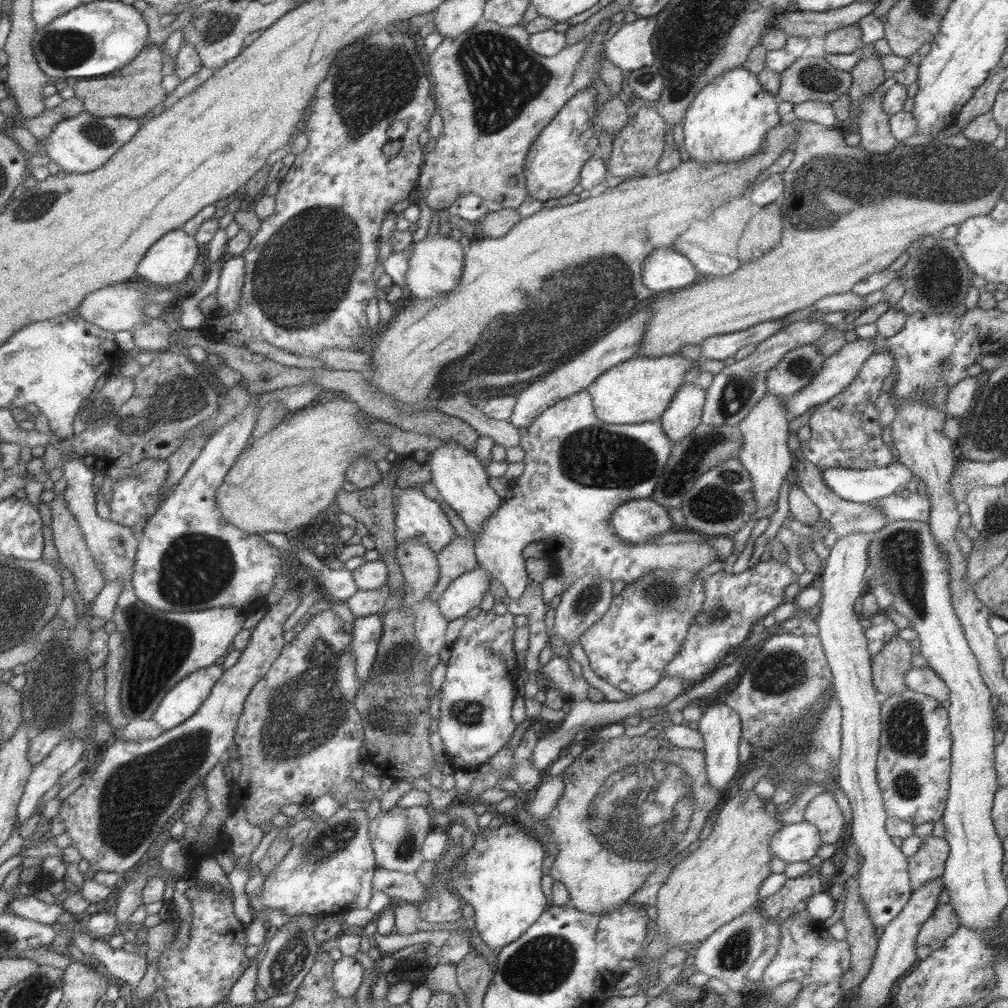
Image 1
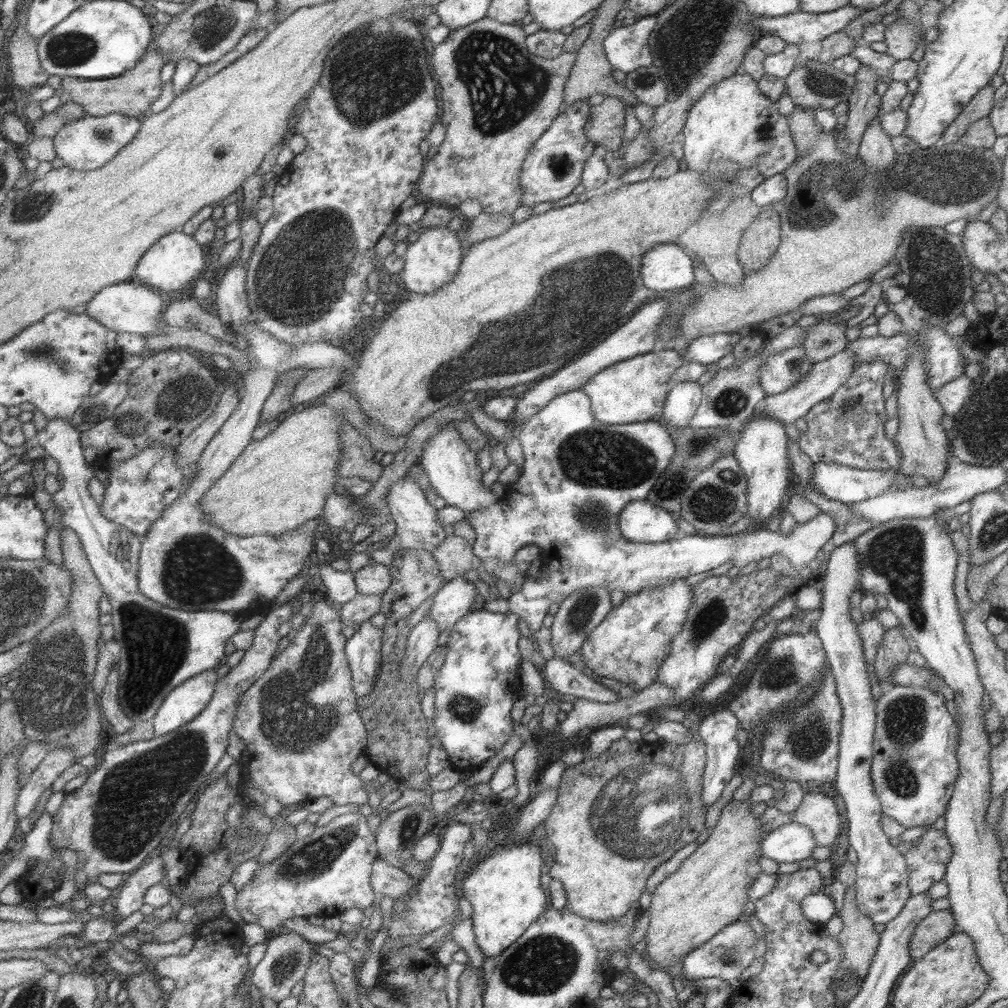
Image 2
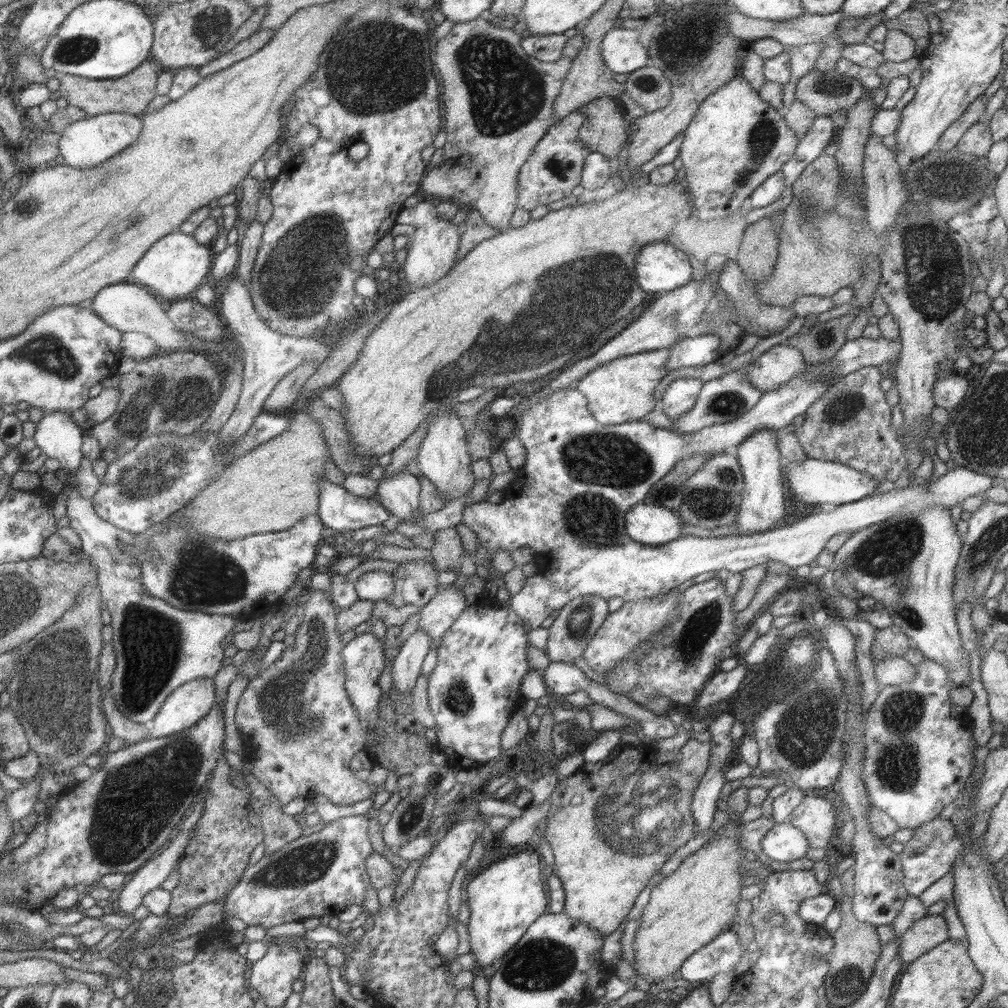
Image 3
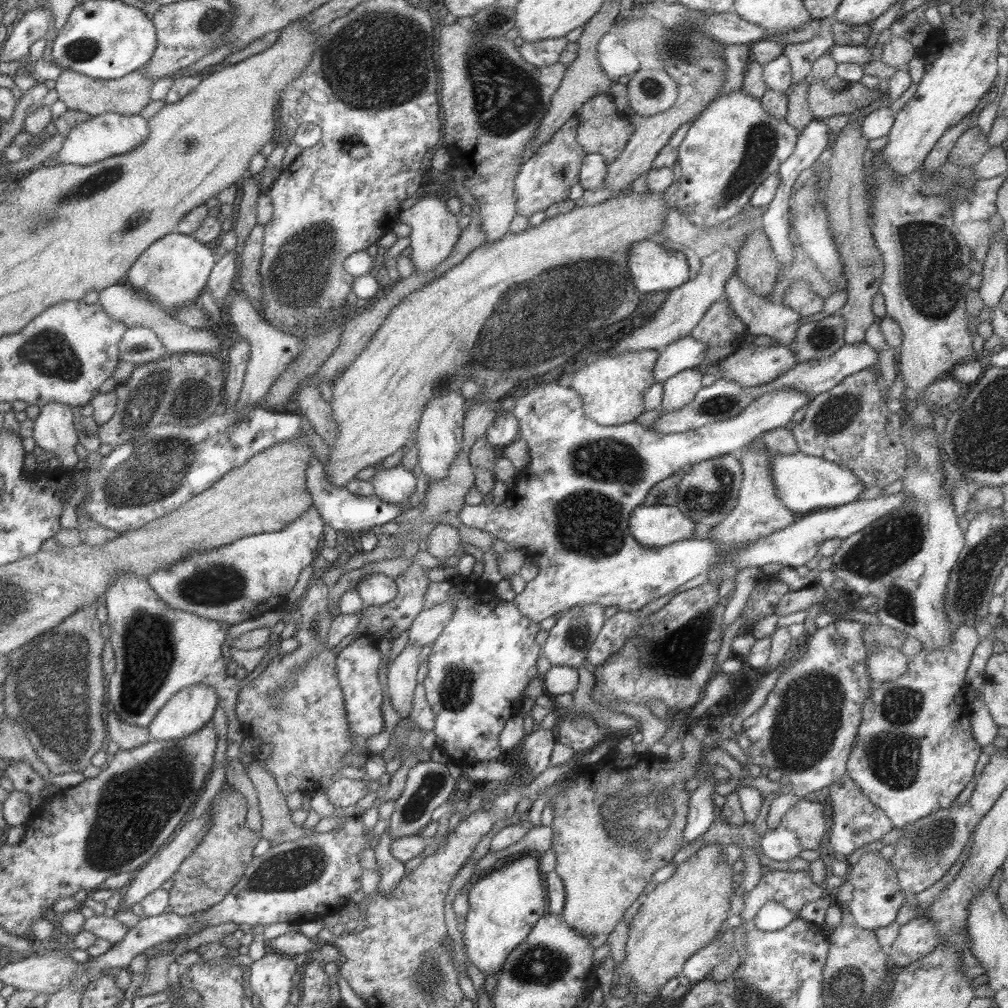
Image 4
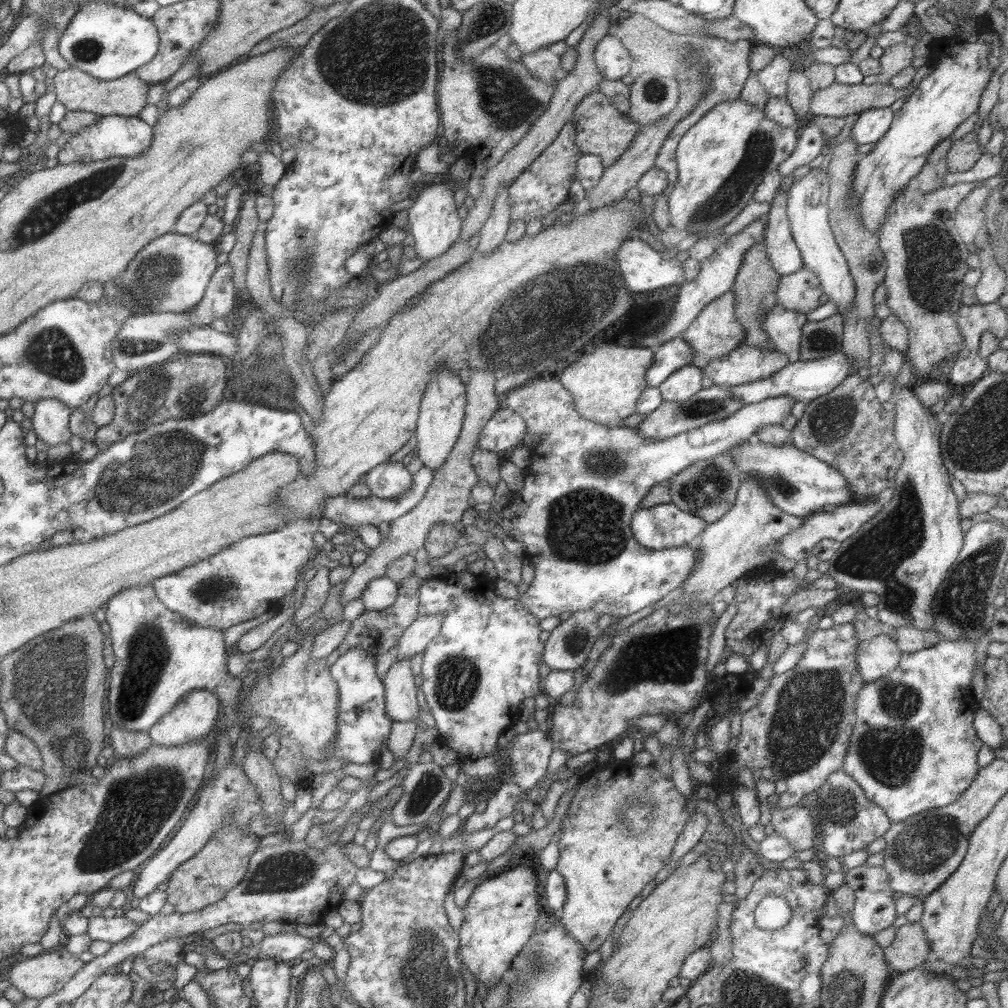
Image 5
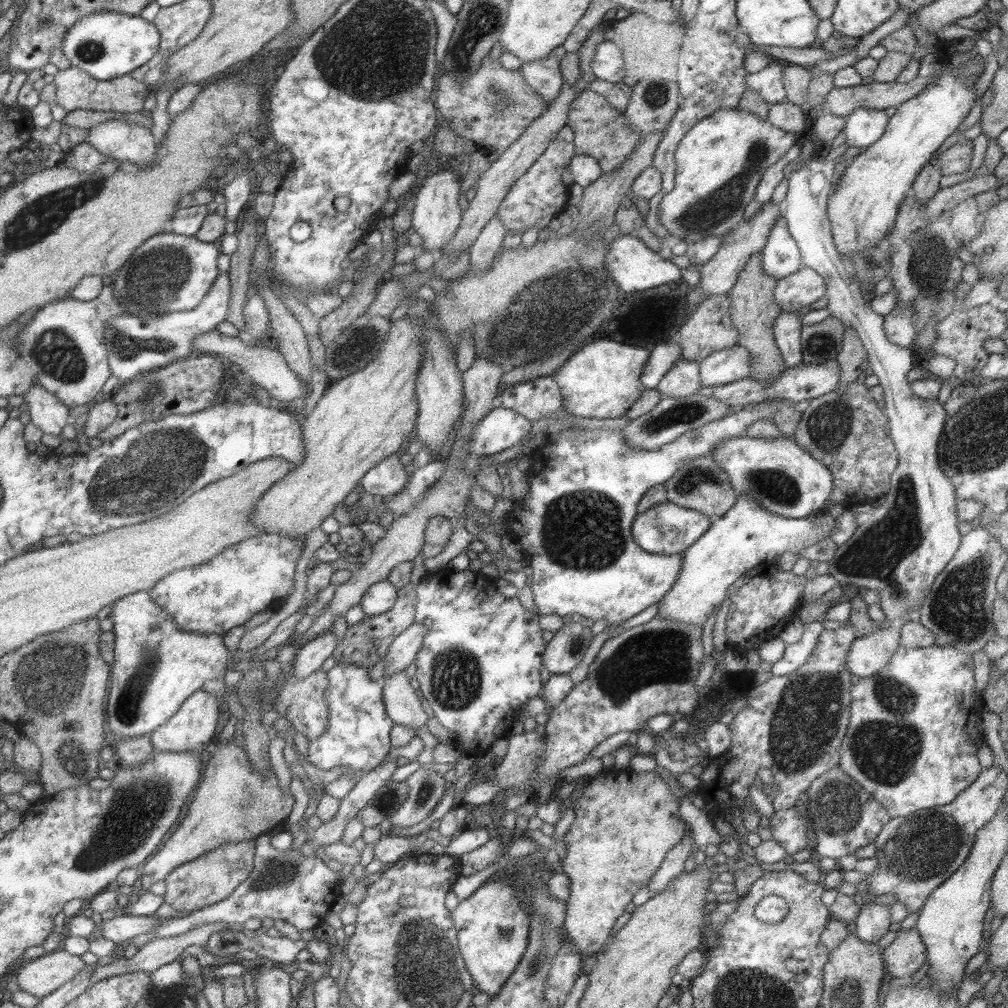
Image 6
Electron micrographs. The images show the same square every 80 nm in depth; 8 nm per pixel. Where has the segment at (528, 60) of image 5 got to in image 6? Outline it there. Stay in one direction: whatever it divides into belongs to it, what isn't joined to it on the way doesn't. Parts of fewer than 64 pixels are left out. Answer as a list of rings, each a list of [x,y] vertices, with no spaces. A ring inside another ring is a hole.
[[[557,46],[543,58],[524,62],[520,66],[525,82],[539,95],[548,106],[556,97],[564,83],[560,71],[560,60],[566,53],[562,46]]]

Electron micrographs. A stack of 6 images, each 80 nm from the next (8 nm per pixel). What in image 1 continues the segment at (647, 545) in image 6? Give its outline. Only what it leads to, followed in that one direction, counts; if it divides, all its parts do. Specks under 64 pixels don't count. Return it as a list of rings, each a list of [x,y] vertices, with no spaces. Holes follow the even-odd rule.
[[[651,498],[625,501],[609,518],[614,534],[634,544],[649,542],[656,534],[671,530],[672,524],[666,509]]]

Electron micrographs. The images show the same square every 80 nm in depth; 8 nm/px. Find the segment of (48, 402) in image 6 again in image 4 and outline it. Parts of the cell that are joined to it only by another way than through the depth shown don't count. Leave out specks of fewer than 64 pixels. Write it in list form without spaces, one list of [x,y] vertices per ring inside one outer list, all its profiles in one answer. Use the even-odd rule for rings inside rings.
[[[46,403],[39,407],[39,415],[33,420],[33,440],[43,452],[53,453],[55,458],[61,462],[61,467],[71,469],[78,462],[77,454],[75,454],[75,445],[77,445],[77,432],[73,428],[72,408],[60,403]]]

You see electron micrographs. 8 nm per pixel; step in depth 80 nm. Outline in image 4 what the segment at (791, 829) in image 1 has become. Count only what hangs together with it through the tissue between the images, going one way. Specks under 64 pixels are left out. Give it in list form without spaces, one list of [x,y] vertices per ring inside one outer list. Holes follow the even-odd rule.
[[[781,826],[767,829],[760,836],[759,846],[763,855],[777,862],[790,861],[804,850],[797,835]]]

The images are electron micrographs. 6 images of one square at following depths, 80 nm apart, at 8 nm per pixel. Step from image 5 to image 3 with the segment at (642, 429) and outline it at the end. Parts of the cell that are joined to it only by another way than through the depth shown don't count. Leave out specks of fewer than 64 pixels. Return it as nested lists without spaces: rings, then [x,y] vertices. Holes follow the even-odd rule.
[[[729,372],[719,378],[706,381],[695,400],[695,405],[683,417],[671,421],[671,426],[679,429],[679,432],[683,434],[693,434],[715,424],[735,421],[735,419],[739,419],[739,416],[745,415],[745,412],[751,411],[751,408],[759,401],[761,394],[761,391],[749,384],[749,380],[741,372]]]

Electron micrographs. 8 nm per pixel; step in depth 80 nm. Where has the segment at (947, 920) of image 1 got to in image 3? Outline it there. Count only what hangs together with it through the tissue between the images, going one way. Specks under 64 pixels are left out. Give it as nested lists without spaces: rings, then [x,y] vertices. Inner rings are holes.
[[[926,914],[899,937],[899,956],[905,963],[913,962],[930,948],[948,940],[947,924],[941,914]]]

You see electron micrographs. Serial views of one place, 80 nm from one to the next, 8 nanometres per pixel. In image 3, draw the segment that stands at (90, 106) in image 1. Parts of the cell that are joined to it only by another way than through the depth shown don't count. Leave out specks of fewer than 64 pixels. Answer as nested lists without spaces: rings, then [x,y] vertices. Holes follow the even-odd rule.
[[[150,57],[140,62],[137,68],[119,78],[105,80],[89,80],[71,74],[58,75],[60,96],[64,97],[68,104],[77,106],[89,117],[105,113],[125,113],[138,116],[144,114],[147,104],[155,98],[155,82],[160,74],[160,64]]]

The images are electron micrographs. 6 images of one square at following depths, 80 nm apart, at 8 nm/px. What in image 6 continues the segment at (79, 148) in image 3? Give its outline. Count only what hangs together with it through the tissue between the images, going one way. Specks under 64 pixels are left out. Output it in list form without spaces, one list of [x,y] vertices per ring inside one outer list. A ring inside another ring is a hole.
[[[107,119],[91,127],[81,141],[99,154],[139,166],[150,163],[158,145],[150,128],[121,119]]]

